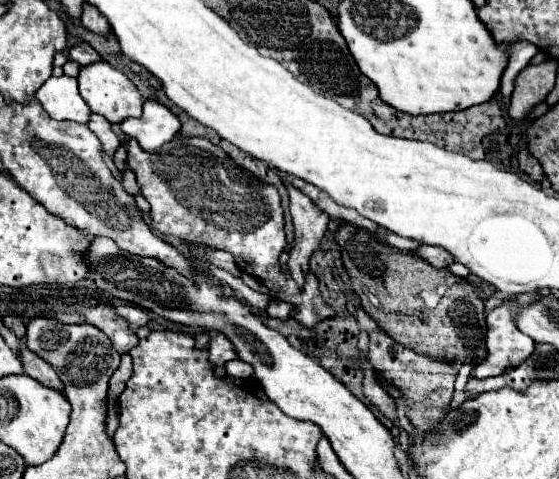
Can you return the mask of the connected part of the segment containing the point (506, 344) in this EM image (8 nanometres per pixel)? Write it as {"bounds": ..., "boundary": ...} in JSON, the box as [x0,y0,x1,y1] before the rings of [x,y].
{"bounds":[471,300,535,380],"boundary":[[[505,300],[499,308],[487,314],[487,358],[471,372],[477,380],[499,376],[507,368],[517,368],[533,354],[535,342],[513,324],[509,306],[511,302]]]}

